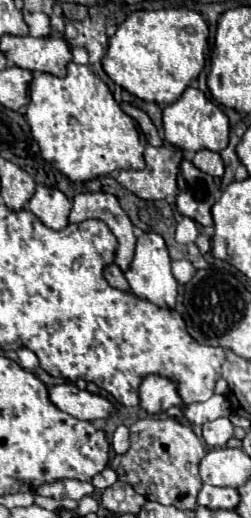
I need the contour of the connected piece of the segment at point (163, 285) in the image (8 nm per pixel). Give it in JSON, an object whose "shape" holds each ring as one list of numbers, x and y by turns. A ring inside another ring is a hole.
{"shape":[[144,232,144,234,138,236,136,254,134,254,132,266,130,266,130,270,124,276,126,276,128,284,130,284,132,294,136,294,138,298,148,300,148,302,152,302,152,304,156,304,160,308,174,308,176,296,178,296,178,282,172,276,170,256,168,256,164,238,160,238,160,234]]}

